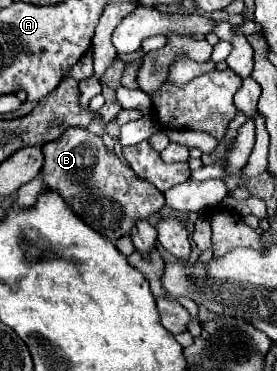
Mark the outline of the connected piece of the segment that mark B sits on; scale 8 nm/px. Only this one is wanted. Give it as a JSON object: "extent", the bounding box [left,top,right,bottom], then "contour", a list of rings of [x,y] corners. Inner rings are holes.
{"extent":[42,129,164,241],"contour":[[[66,129],[62,137],[46,143],[42,153],[44,185],[56,189],[72,205],[76,215],[110,241],[128,235],[138,221],[148,219],[164,207],[164,195],[152,187],[150,181],[136,177],[136,173],[88,129]]]}

